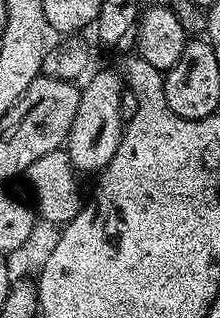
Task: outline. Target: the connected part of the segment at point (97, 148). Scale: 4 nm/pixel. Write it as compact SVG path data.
M117 69L98 70L87 80L86 86L81 87L81 91L80 108L76 108L76 120L72 120L72 128L66 137L64 149L75 171L83 175L97 175L109 164L112 156L116 156L116 148L120 148L124 133L124 79Z

